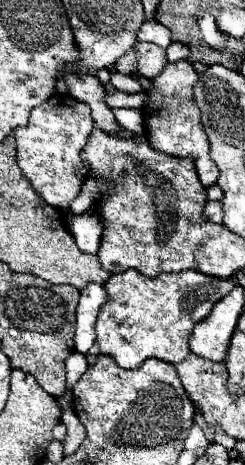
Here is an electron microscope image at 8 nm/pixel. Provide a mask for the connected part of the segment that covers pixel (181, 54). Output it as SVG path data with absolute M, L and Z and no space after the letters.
M172 42L172 44L166 48L166 52L168 52L168 60L186 60L188 54L190 54L188 46L178 44L178 42Z

